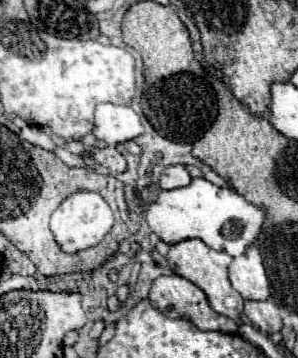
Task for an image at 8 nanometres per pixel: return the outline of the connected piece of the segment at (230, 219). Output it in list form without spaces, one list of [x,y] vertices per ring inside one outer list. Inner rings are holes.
[[[170,165],[162,171],[160,189],[172,189],[158,195],[148,207],[146,221],[150,229],[168,245],[184,239],[202,239],[216,251],[226,251],[236,257],[246,251],[248,245],[256,245],[258,233],[264,221],[264,211],[248,203],[232,187],[216,187],[206,179],[192,179],[184,165]],[[192,181],[192,183],[190,183]],[[182,187],[182,189],[178,189]]]

